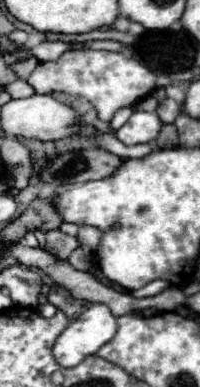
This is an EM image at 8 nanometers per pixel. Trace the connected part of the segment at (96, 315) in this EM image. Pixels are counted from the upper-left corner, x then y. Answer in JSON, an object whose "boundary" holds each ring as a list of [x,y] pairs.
{"boundary":[[[103,303],[91,305],[81,317],[73,319],[59,335],[53,355],[61,367],[75,367],[85,357],[95,355],[105,343],[115,337],[117,317]]]}

